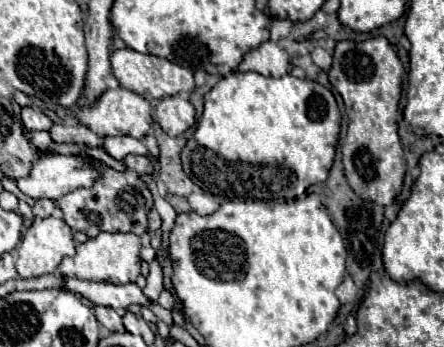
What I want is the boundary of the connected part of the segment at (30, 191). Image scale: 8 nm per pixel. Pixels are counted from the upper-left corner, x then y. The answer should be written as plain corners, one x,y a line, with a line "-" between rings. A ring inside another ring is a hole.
41,154
31,168
31,174
19,178
17,186
33,200
49,198
55,202
75,188
89,188
97,176
99,170
93,164
83,162
83,158

